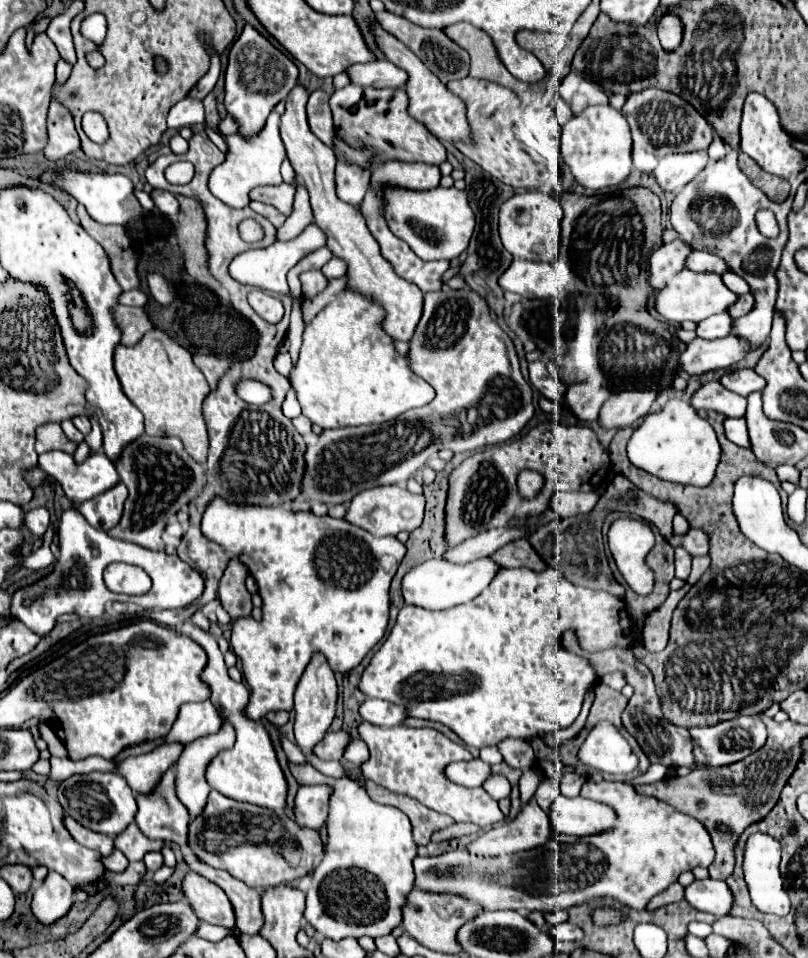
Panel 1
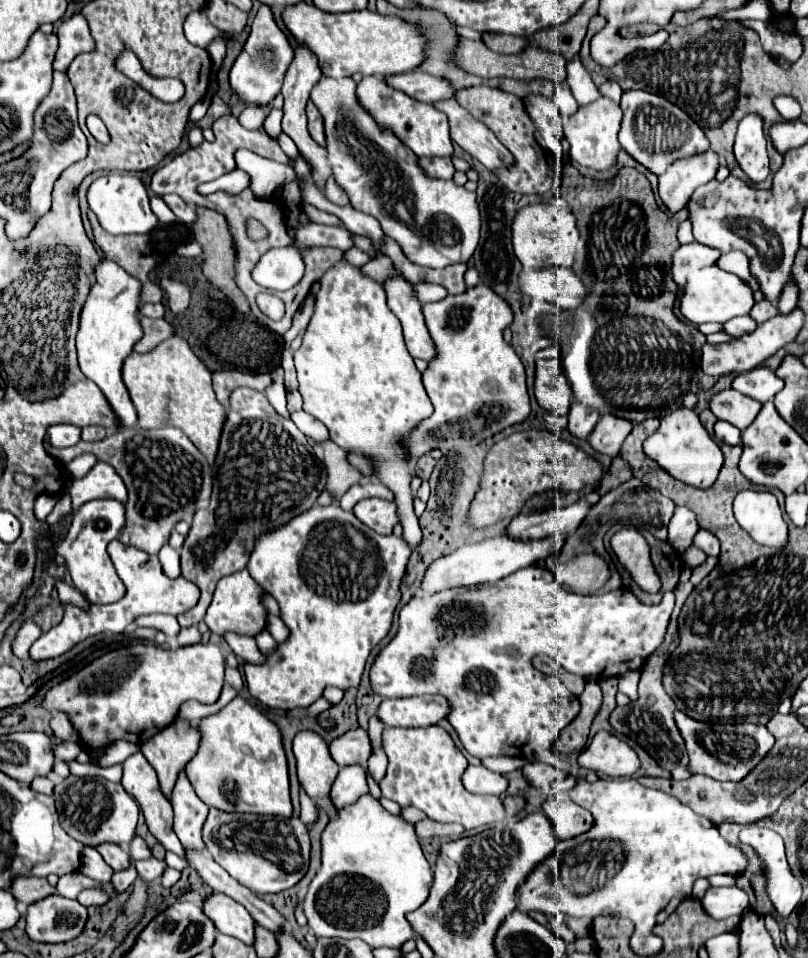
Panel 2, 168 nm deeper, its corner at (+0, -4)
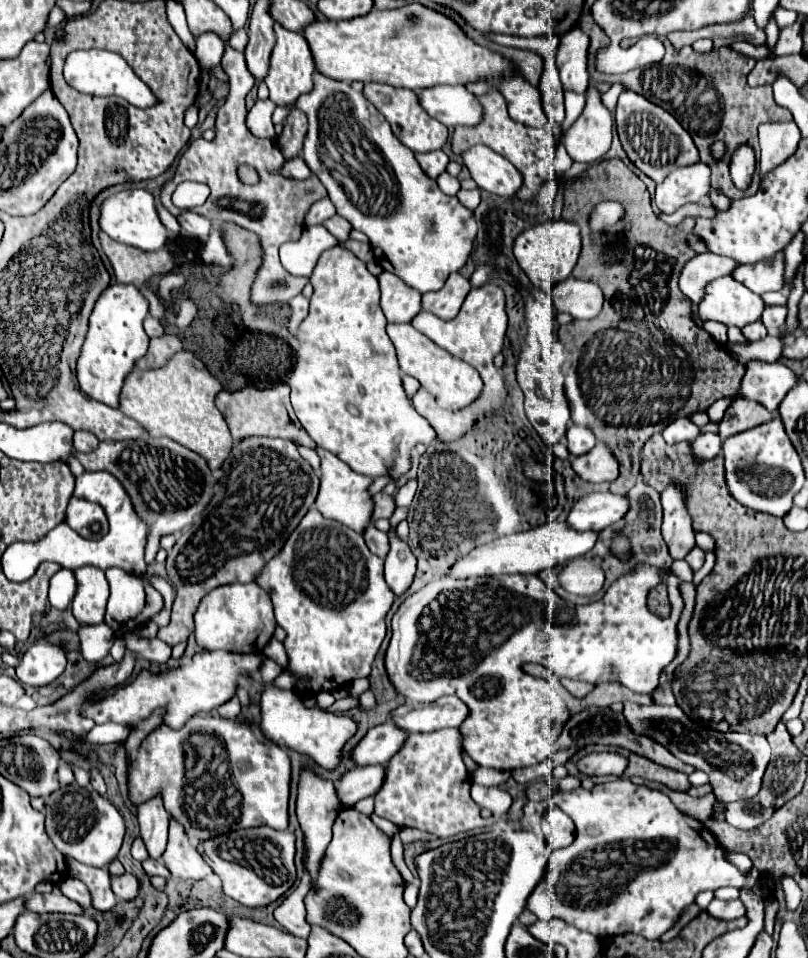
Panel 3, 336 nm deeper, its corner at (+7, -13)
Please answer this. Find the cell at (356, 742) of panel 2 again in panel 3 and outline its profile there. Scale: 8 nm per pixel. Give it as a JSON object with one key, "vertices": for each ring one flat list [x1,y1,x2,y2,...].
{"vertices":[[394,723,376,725,354,749,354,761,358,765,386,765,390,757,402,749,402,741,406,741,406,737,408,733,398,729]]}

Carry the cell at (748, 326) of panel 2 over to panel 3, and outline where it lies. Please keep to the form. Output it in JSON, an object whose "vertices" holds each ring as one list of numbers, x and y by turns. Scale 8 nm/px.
{"vertices":[[758,321,758,323,750,323,750,325,746,325,746,327,742,327,742,333,746,335,746,339,750,339,750,341,756,341,756,339,764,339,768,333,766,333,766,327,762,325,762,321]]}

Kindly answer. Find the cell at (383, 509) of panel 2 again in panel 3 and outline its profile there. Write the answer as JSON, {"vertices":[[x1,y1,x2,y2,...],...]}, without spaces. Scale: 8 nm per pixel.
{"vertices":[[370,525,370,529,364,531,364,541,368,545,368,549,378,555,378,557,386,557,388,553,388,535,378,531,374,525]]}

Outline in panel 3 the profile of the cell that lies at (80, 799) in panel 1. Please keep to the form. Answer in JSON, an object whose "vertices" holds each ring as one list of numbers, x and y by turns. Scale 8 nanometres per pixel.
{"vertices":[[70,783,46,799,46,831,62,855,90,867,108,867,120,851,124,839,124,819,118,809,92,787]]}

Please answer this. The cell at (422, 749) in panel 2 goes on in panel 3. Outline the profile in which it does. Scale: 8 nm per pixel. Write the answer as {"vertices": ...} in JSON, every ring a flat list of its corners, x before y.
{"vertices":[[442,729,432,733,412,733,406,745,386,765,386,783,374,795,378,817,392,821,398,827,414,827,436,837,450,837,476,827,486,827,488,821,480,815,480,807,470,797,470,773,462,761,462,733,460,729]]}

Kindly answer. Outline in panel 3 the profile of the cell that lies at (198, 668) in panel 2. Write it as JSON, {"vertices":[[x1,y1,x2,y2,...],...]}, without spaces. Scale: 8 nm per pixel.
{"vertices":[[202,651,196,653,192,663,186,667,178,667,170,673,154,675,150,671,142,671,130,685,116,689,112,695,100,699,94,709,84,709,82,713,96,723,122,723,136,725,140,719,148,717,154,709,166,707,164,723,166,725,184,725,192,715,210,713,222,703,230,701,236,695,238,679,244,675,254,675,264,663,266,655,262,653,226,653,226,651]]}

